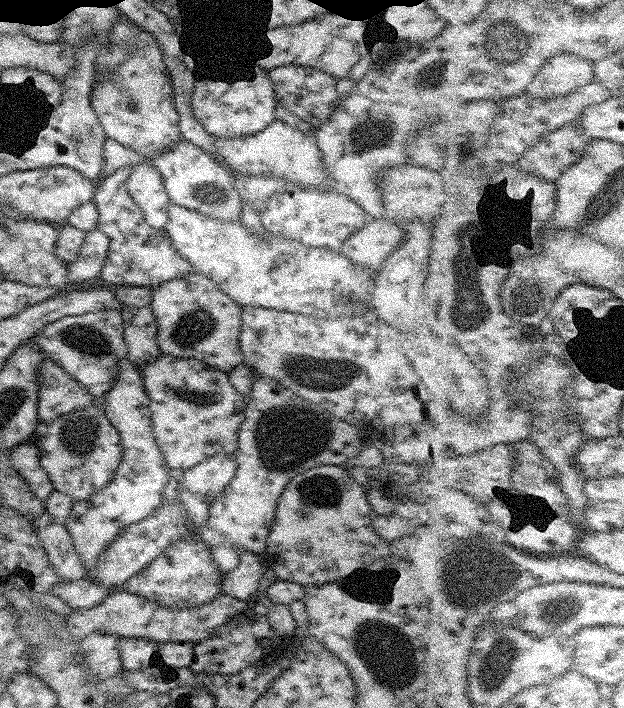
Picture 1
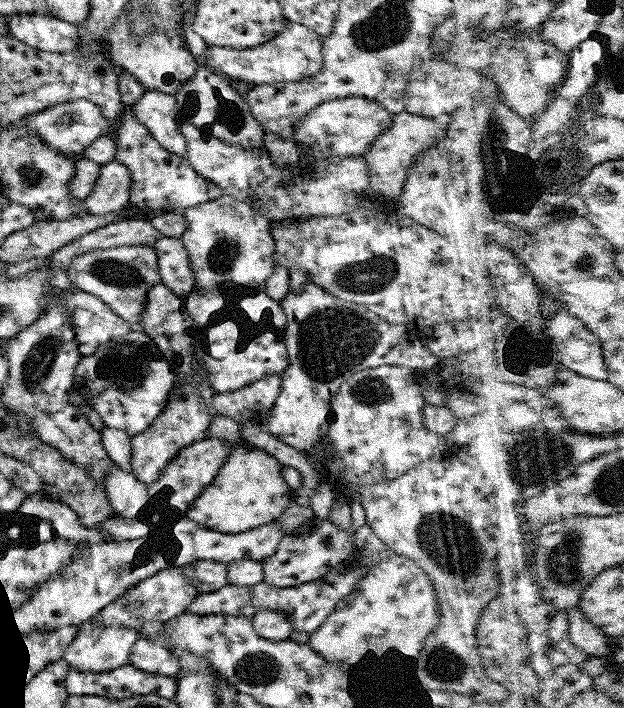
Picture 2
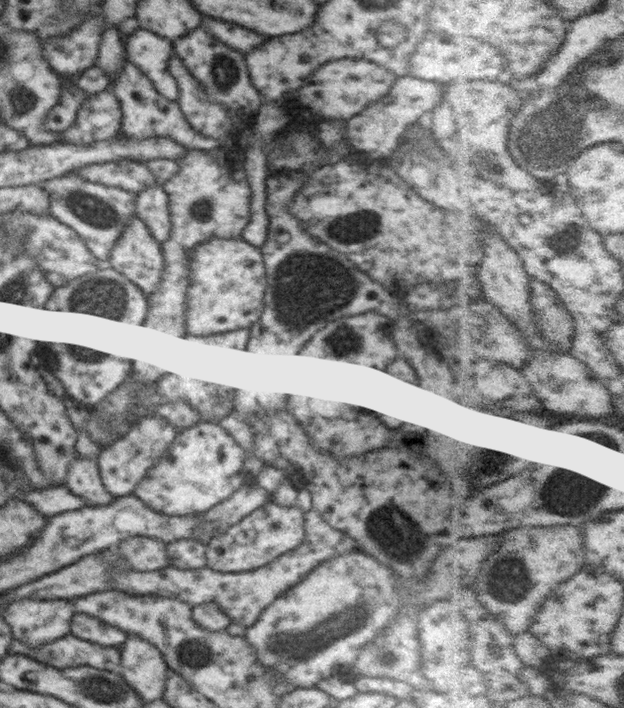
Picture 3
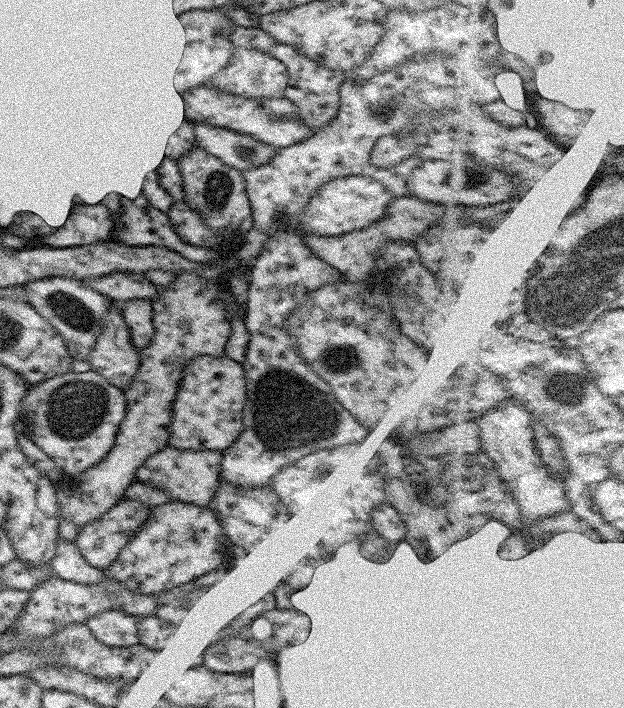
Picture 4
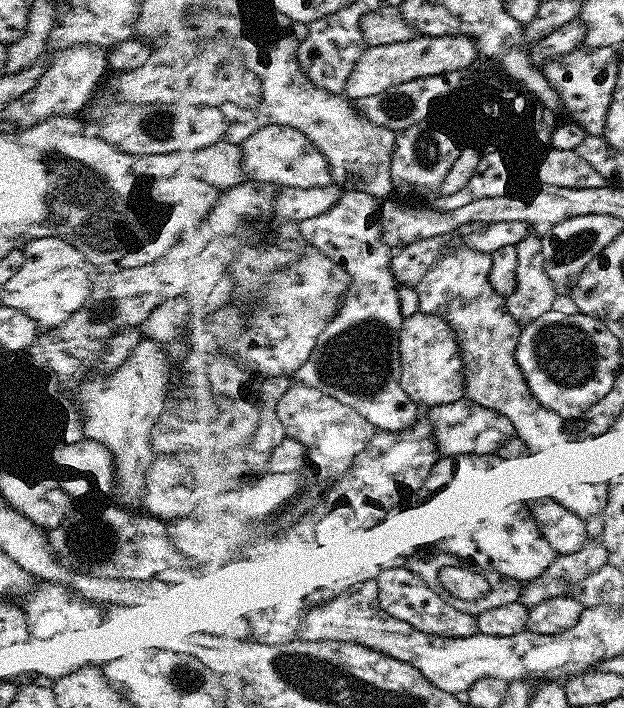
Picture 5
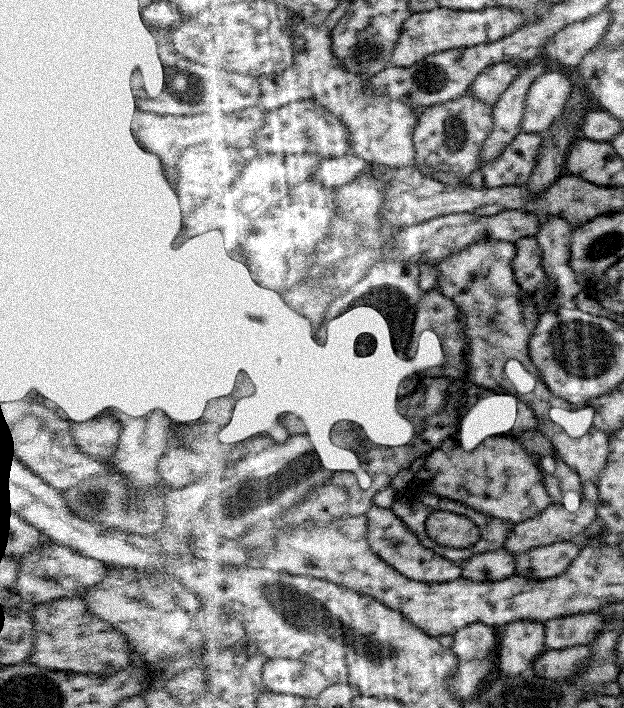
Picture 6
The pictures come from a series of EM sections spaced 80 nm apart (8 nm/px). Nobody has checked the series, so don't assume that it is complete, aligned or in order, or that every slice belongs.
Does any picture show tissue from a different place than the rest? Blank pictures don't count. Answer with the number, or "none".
none

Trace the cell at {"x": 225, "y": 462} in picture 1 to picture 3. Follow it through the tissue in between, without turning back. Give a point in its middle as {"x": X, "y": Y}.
{"x": 210, "y": 390}

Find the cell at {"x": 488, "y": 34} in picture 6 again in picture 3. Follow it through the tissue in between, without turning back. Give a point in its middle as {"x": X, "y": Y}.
{"x": 285, "y": 9}

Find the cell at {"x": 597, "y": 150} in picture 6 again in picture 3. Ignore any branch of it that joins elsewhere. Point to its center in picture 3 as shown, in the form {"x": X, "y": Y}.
{"x": 101, "y": 118}

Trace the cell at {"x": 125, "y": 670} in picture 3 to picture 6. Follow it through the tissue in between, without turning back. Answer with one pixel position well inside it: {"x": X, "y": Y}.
{"x": 519, "y": 643}

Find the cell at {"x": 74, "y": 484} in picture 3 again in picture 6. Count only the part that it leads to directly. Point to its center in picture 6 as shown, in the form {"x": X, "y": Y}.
{"x": 559, "y": 523}

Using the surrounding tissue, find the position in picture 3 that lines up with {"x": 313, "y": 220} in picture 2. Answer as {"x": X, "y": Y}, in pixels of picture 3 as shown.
{"x": 300, "y": 173}

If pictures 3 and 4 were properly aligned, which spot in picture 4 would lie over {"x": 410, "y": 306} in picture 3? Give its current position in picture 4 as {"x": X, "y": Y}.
{"x": 403, "y": 454}

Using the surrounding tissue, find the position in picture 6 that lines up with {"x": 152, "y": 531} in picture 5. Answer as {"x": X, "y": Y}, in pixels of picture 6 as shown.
{"x": 155, "y": 493}

